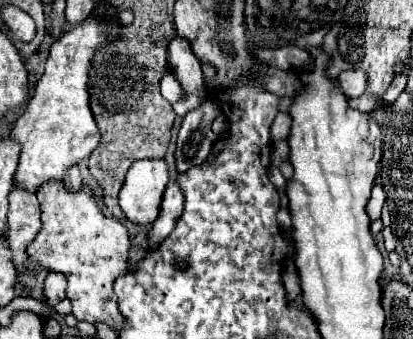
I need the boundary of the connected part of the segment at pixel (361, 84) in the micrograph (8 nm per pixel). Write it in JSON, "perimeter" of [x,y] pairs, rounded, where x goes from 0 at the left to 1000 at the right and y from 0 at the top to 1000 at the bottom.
{"perimeter":[[[840,206],[816,224],[821,260],[840,289],[864,289],[884,271],[884,218],[874,206]]]}

